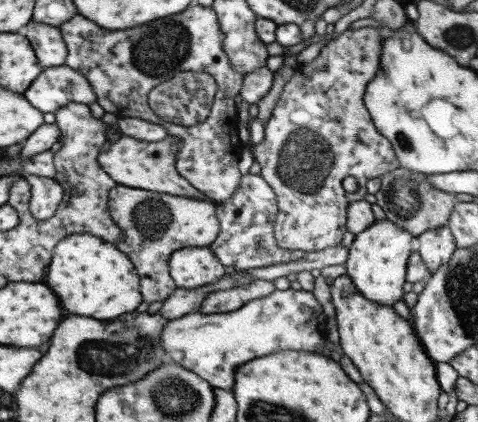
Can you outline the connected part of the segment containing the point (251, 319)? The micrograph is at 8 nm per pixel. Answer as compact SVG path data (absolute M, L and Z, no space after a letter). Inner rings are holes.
M279 290L262 298L256 298L241 306L238 310L222 314L188 313L180 318L168 321L163 328L162 346L174 364L195 372L207 380L213 387L230 389L235 383L235 372L248 360L268 356L280 350L304 350L304 352L322 352L326 346L326 315L312 291Z

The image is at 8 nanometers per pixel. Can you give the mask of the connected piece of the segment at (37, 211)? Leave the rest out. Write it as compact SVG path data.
M28 175L31 186L29 211L38 222L51 218L63 199L63 188L53 178Z

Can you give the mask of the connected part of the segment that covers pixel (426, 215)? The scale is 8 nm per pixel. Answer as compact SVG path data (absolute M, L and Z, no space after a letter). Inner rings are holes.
M401 166L392 170L390 174L383 174L381 179L381 187L375 193L377 204L386 213L386 219L395 226L400 226L417 237L426 230L445 226L449 222L450 214L457 203L456 193L435 189L427 175L412 172Z

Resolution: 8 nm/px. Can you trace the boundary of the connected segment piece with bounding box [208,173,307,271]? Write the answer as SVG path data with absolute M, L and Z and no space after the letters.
M242 175L238 188L229 200L216 202L220 230L208 247L225 267L233 266L244 271L300 260L307 255L306 252L280 248L276 244L273 227L278 212L273 188L260 175Z

